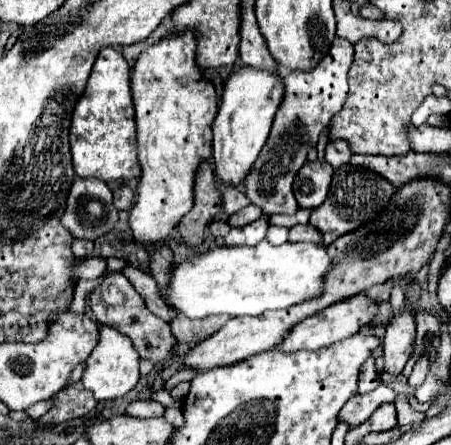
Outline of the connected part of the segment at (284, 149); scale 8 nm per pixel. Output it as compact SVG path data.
M336 37L330 51L318 63L318 67L314 67L310 73L292 71L284 79L286 95L274 117L272 133L244 183L246 197L250 199L252 205L258 205L262 209L262 215L266 217L274 213L294 215L298 211L298 203L294 201L294 193L292 193L292 181L298 169L306 163L308 149L318 143L322 129L330 125L330 119L334 117L334 113L342 109L346 101L346 93L348 93L346 73L350 69L352 55L354 55L354 45L350 41Z

